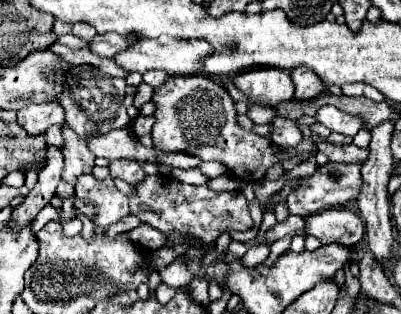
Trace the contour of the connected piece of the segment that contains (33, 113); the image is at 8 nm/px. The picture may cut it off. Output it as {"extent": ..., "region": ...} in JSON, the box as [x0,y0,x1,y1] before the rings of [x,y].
{"extent":[18,102,64,134],"region":[[[58,102],[30,104],[22,110],[18,110],[18,122],[24,130],[30,130],[32,134],[42,134],[52,124],[64,122],[64,108]]]}

